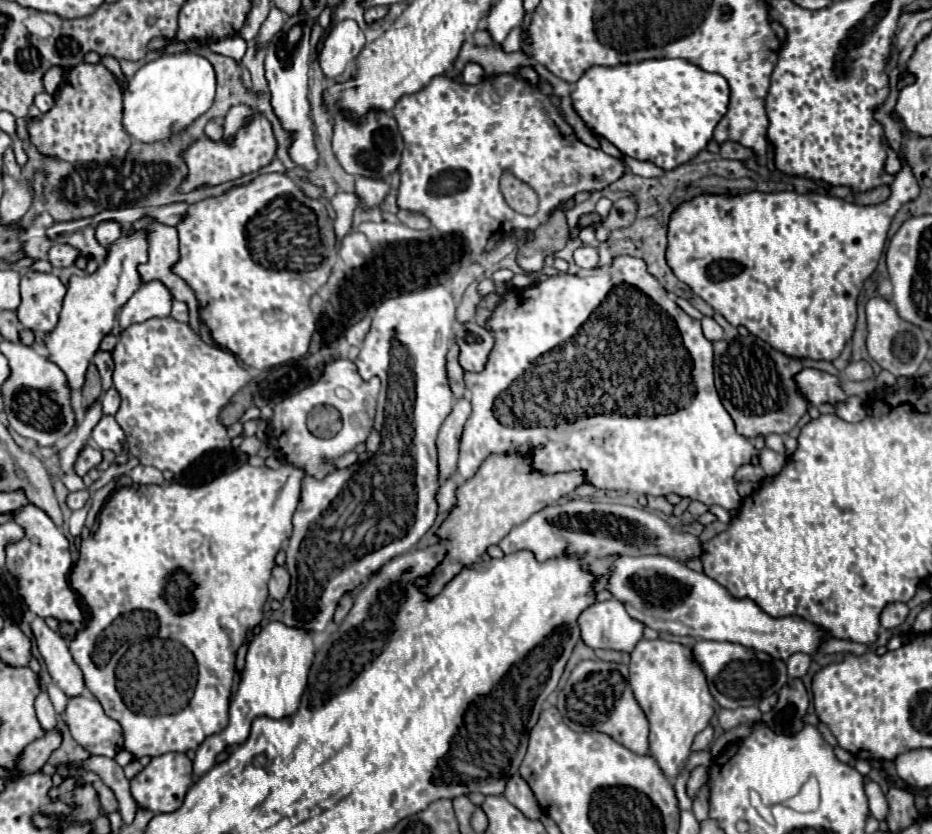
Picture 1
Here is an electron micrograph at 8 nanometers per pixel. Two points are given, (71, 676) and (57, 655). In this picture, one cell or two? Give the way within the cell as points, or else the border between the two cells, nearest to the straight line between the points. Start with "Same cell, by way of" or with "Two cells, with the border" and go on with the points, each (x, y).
Same cell, by way of (60, 667)

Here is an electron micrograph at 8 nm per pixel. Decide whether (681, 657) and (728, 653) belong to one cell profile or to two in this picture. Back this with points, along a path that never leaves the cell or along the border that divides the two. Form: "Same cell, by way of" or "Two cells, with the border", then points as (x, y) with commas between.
Two cells, with the border (691, 649), (693, 662), (698, 664), (699, 668), (704, 672), (709, 692), (713, 696), (716, 706)

